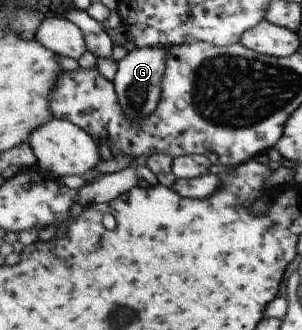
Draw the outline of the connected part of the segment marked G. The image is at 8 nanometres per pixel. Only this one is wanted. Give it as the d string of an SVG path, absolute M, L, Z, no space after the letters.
M167 46L136 47L117 62L118 68L113 79L115 95L130 122L141 122L157 110L159 100L162 99L168 54Z

